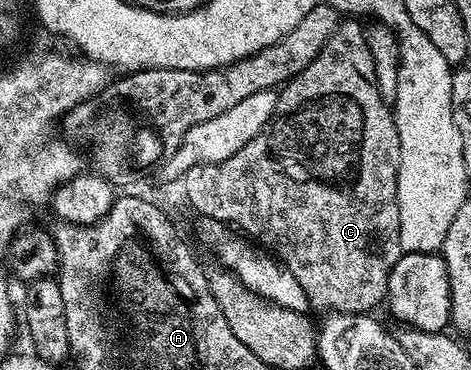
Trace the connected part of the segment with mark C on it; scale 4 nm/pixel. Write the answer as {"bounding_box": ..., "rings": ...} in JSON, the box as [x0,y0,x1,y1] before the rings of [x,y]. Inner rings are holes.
{"bounding_box":[180,17,404,315],"rings":[[[346,17],[339,22],[336,33],[332,33],[332,37],[328,37],[324,49],[320,49],[320,53],[314,58],[312,65],[308,65],[308,69],[296,73],[296,77],[289,79],[278,91],[276,109],[272,113],[268,125],[264,125],[264,129],[260,129],[260,133],[256,133],[256,137],[252,137],[252,141],[248,141],[248,145],[244,145],[244,149],[239,149],[236,153],[232,153],[232,157],[219,163],[196,165],[192,169],[188,169],[188,173],[180,180],[180,186],[186,190],[187,201],[199,211],[199,216],[202,219],[220,221],[237,229],[243,236],[257,241],[263,248],[271,247],[271,249],[266,249],[277,256],[282,266],[289,269],[292,277],[296,277],[296,281],[300,281],[300,289],[304,289],[307,304],[311,308],[319,307],[322,313],[343,311],[349,315],[360,315],[373,312],[375,310],[373,307],[383,306],[392,265],[396,265],[396,261],[404,253],[400,245],[400,219],[370,219],[370,173],[374,167],[374,135],[388,135],[388,113],[391,108],[382,100],[378,92],[378,84],[372,65],[372,53],[368,53],[368,45],[366,44],[366,32],[363,24],[358,23],[361,22],[354,17]]]}

